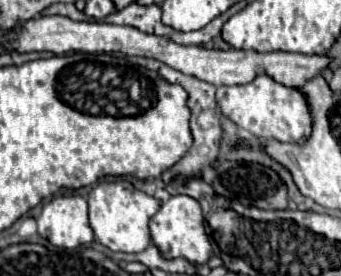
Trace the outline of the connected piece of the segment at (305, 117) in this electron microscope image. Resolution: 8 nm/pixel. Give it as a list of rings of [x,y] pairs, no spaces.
[[[261,75],[249,85],[223,85],[217,89],[217,103],[221,105],[225,117],[229,117],[237,127],[247,129],[259,139],[277,139],[281,143],[295,143],[311,135],[311,115],[305,97],[297,89],[287,89],[275,83],[271,77]]]

